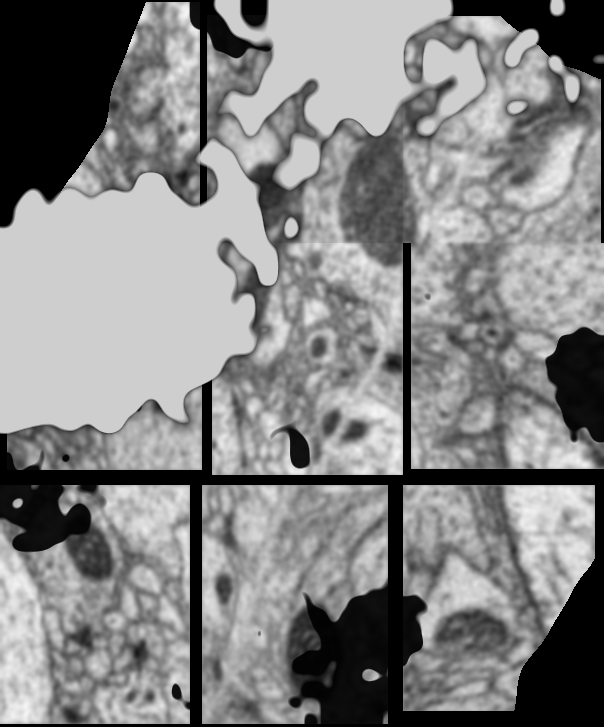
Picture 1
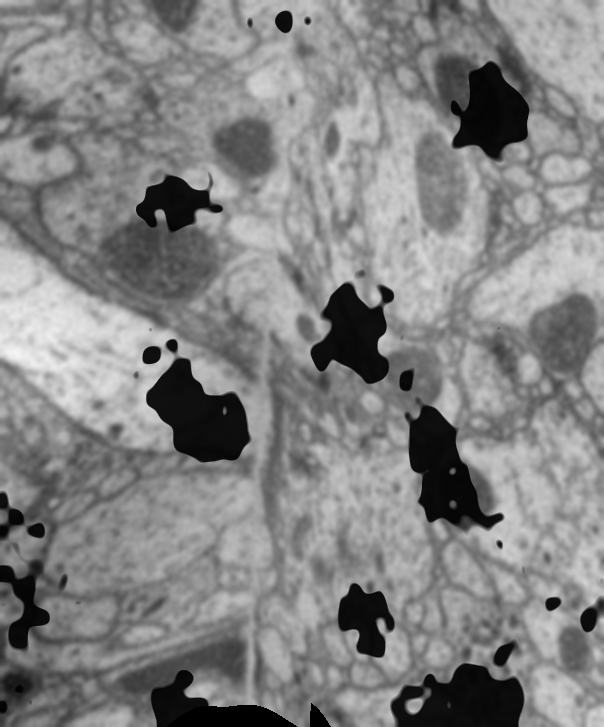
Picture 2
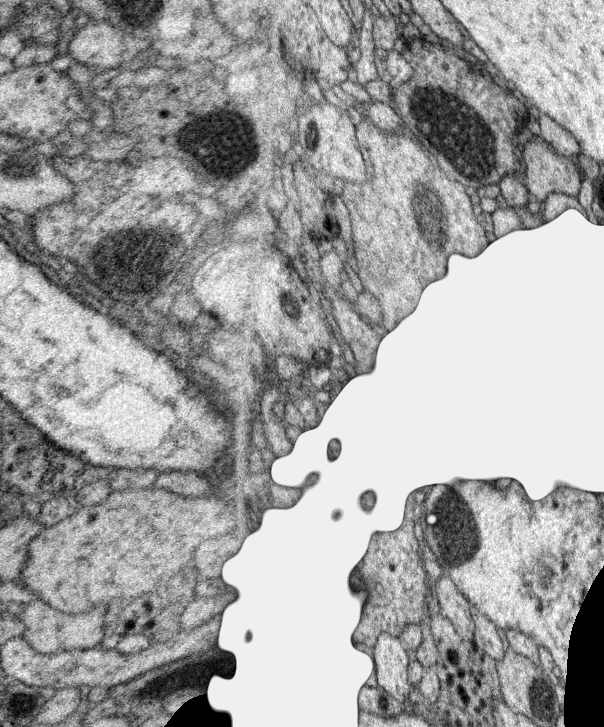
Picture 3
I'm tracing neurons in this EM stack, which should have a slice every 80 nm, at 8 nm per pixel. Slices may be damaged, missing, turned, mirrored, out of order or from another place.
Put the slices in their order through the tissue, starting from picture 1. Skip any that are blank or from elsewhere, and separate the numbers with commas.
1, 3, 2

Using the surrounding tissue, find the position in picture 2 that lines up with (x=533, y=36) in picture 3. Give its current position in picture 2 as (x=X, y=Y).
(x=533, y=8)

